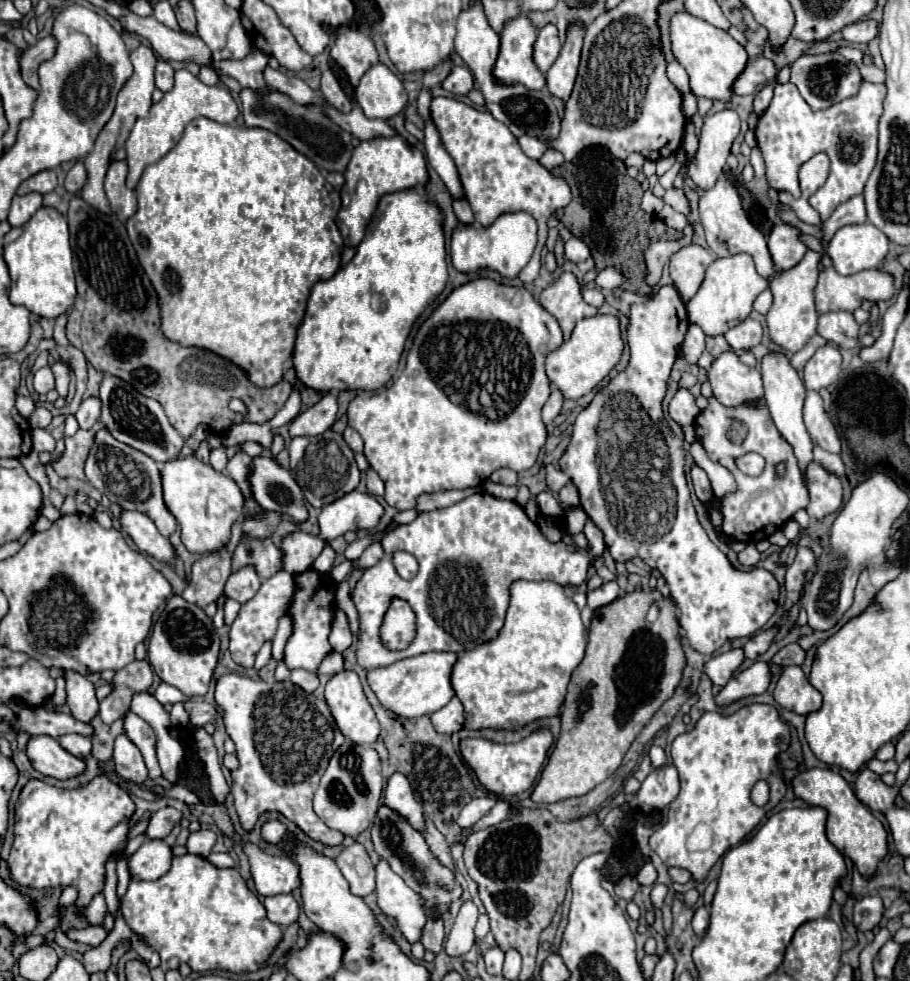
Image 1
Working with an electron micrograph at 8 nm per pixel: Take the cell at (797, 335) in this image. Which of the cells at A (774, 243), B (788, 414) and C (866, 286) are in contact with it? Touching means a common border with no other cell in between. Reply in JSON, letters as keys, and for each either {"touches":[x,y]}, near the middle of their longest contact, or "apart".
{"A":{"touches":[795,264]},"B":{"touches":[782,351]},"C":{"touches":[813,292]}}

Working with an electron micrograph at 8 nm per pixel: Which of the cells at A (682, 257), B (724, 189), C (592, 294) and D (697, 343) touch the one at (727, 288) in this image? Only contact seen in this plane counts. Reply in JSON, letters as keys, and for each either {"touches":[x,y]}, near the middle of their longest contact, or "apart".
{"A":{"touches":[701,280]},"B":{"touches":[752,260]},"C":"apart","D":{"touches":[700,328]}}

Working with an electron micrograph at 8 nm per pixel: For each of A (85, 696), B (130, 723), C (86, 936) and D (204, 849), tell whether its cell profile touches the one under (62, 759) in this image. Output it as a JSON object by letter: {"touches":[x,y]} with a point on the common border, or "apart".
{"A":"apart","B":"apart","C":"apart","D":"apart"}

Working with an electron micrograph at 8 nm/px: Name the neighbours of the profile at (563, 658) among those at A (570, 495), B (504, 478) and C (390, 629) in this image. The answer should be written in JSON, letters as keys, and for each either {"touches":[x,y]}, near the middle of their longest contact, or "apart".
{"A":"apart","B":"apart","C":"apart"}

